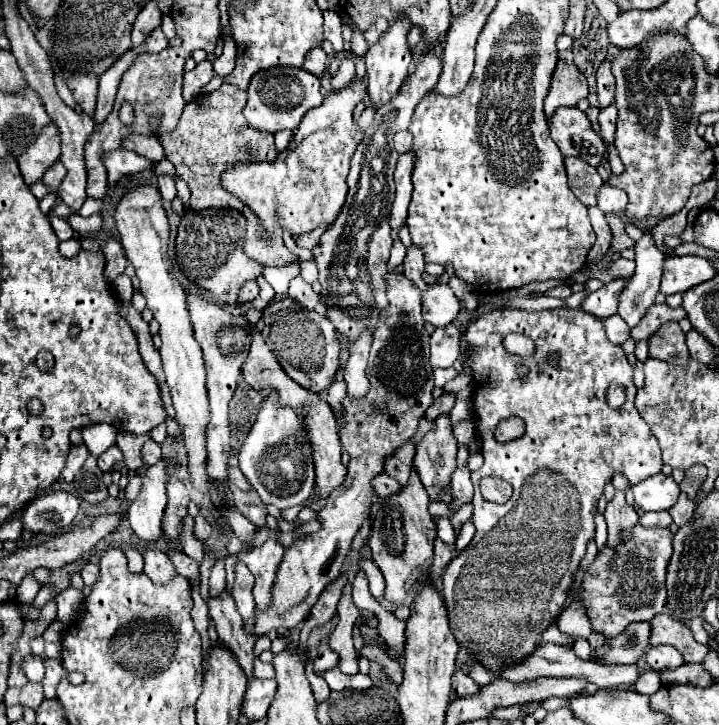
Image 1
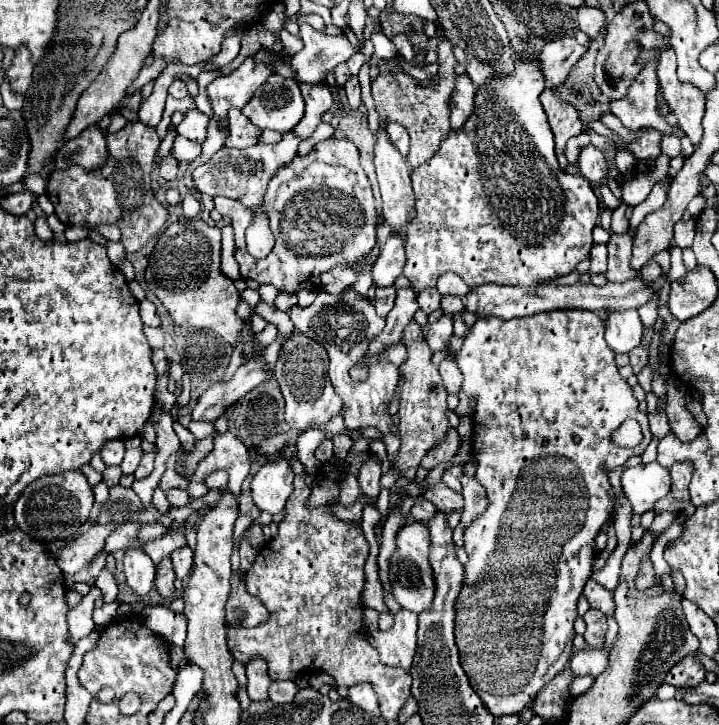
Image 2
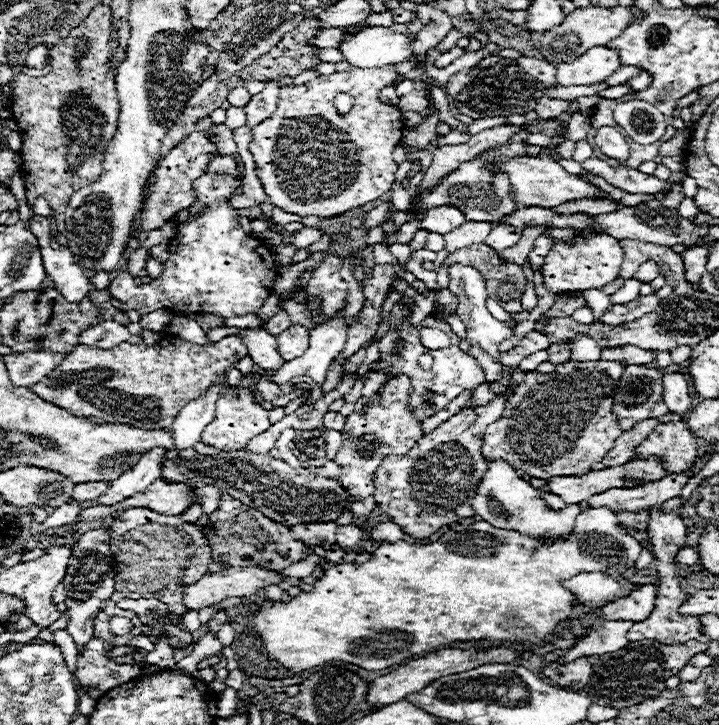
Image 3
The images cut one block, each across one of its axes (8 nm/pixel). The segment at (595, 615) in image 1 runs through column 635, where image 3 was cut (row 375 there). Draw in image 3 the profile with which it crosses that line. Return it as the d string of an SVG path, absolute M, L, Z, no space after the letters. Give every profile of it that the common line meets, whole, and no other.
M608 360L566 362L552 374L528 372L510 396L504 416L486 428L482 456L488 462L504 460L514 470L542 480L592 472L592 466L604 458L620 436L612 406L614 390L626 368L620 362L608 362L610 366L600 362Z

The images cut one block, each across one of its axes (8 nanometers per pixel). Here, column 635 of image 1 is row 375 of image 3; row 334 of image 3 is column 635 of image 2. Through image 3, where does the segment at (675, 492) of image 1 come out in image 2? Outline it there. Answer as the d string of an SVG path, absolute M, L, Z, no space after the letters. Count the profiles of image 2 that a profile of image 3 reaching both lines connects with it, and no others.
M650 462L646 466L634 466L624 470L622 486L626 498L632 502L636 514L644 514L654 506L656 500L664 498L672 486L670 470L660 466L658 462Z

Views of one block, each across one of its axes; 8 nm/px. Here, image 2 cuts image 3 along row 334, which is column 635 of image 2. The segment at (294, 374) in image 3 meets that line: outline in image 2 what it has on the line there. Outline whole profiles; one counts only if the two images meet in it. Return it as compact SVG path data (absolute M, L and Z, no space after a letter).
M636 310L614 312L606 320L606 342L614 352L630 352L640 344L642 330Z

